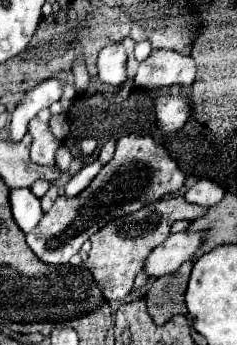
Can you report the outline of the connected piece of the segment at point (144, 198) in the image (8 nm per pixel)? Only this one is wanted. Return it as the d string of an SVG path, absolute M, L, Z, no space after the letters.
M125 135L121 145L133 155L119 155L119 141L115 157L103 165L91 185L77 197L59 197L49 213L43 215L39 225L27 233L27 245L47 265L65 265L81 249L81 245L109 219L129 215L139 207L161 199L183 187L185 175L179 165L169 157L165 147L157 145L149 135Z

